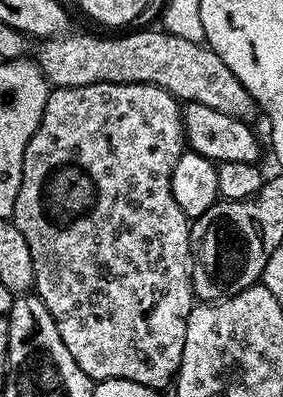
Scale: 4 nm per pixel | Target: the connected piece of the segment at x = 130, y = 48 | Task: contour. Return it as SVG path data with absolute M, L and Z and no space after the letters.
M139 30L128 36L111 34L102 40L99 36L52 36L44 39L39 48L37 67L46 78L48 85L55 88L72 88L73 86L89 86L90 84L152 84L165 90L180 102L210 106L213 110L221 110L221 114L229 114L233 118L247 122L251 115L256 115L257 105L254 98L241 86L237 74L221 62L221 58L206 43L177 38L177 34L169 34L162 30Z

